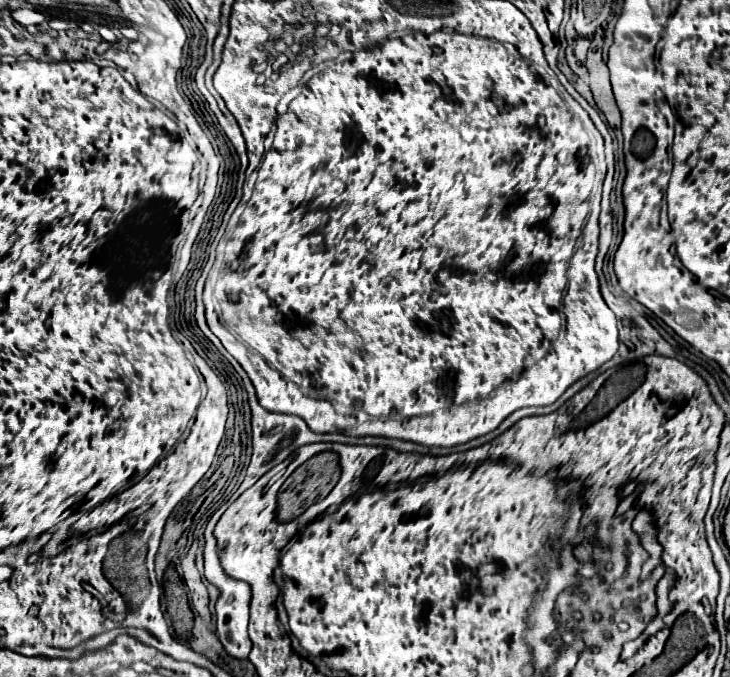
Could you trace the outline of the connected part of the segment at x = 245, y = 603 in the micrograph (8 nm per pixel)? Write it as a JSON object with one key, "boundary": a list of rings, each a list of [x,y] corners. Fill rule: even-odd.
{"boundary":[[[205,545],[205,579],[219,589],[219,599],[215,605],[217,611],[217,637],[223,643],[225,651],[235,659],[245,659],[251,651],[251,641],[247,637],[247,623],[249,623],[249,601],[251,601],[251,587],[245,581],[237,581],[229,577],[219,563],[217,545]]]}

